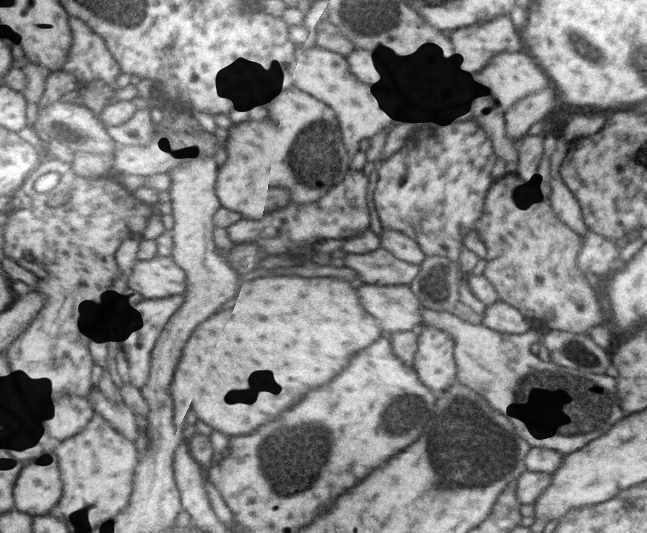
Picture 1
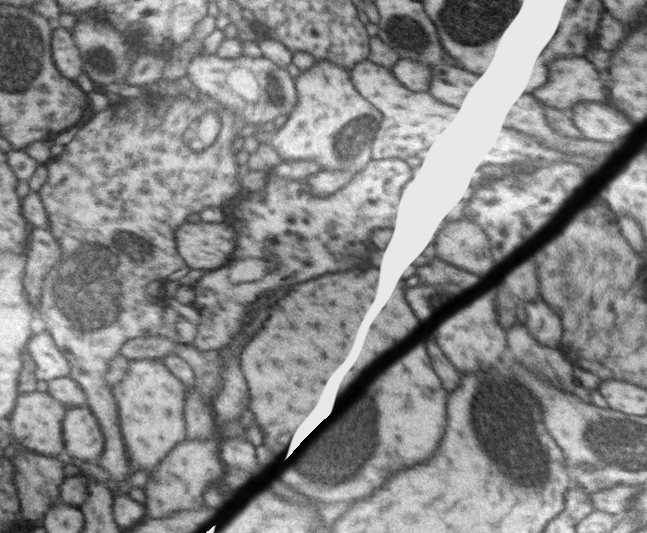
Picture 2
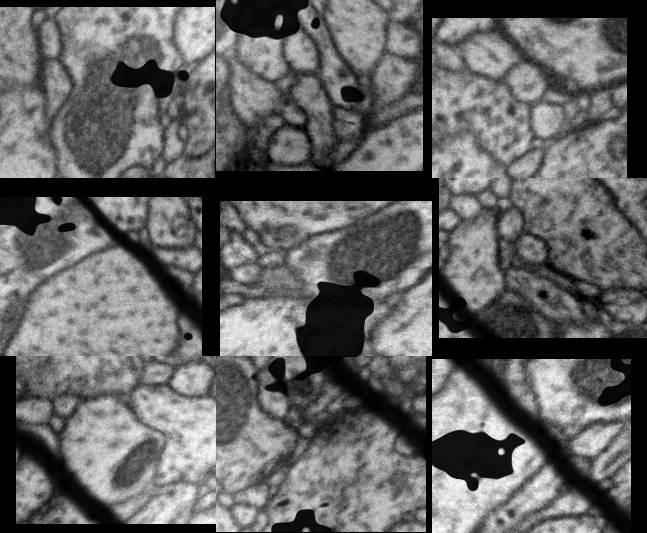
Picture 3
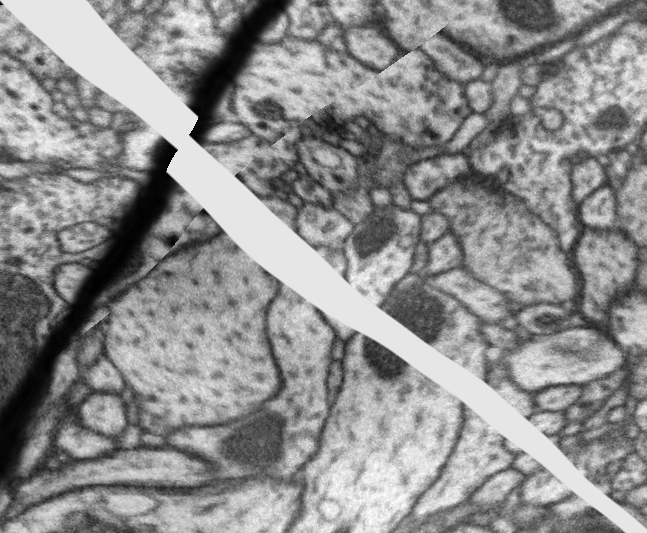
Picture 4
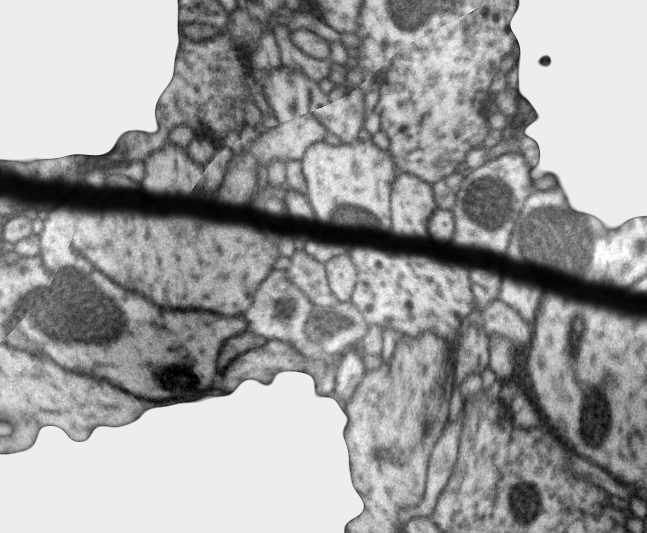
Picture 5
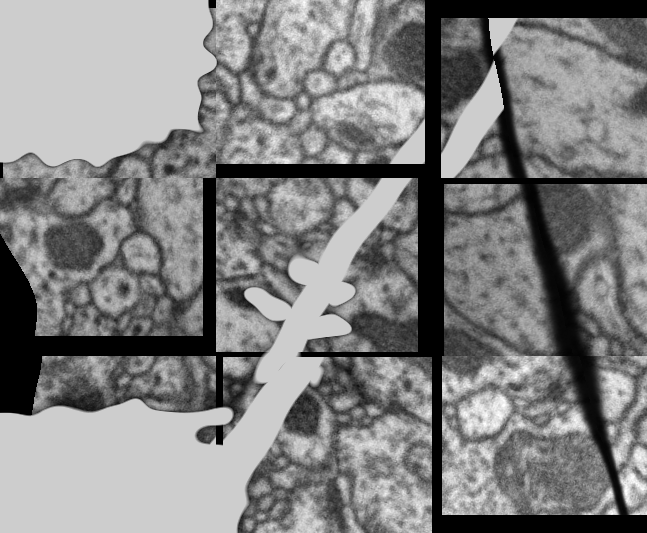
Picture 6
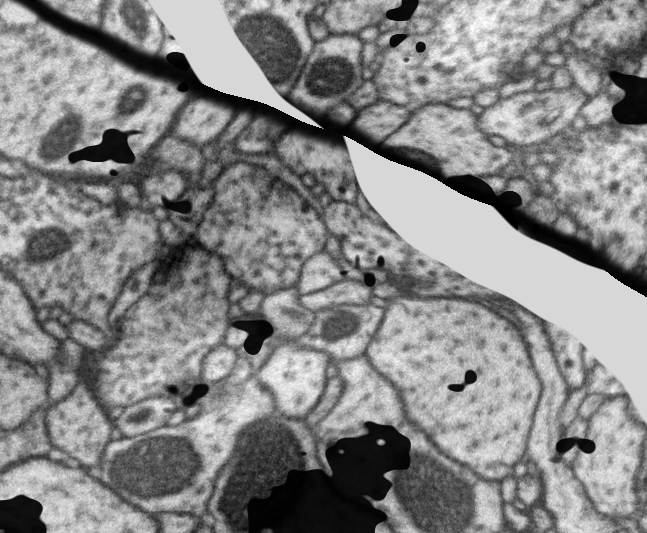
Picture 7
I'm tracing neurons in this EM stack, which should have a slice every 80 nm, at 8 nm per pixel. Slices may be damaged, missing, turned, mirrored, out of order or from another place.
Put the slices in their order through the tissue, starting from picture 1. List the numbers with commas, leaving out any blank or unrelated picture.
1, 5, 7, 2, 3, 6, 4

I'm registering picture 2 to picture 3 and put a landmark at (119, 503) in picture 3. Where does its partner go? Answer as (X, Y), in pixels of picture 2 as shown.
(340, 164)

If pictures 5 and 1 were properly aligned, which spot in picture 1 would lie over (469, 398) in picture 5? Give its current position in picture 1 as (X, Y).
(544, 169)

